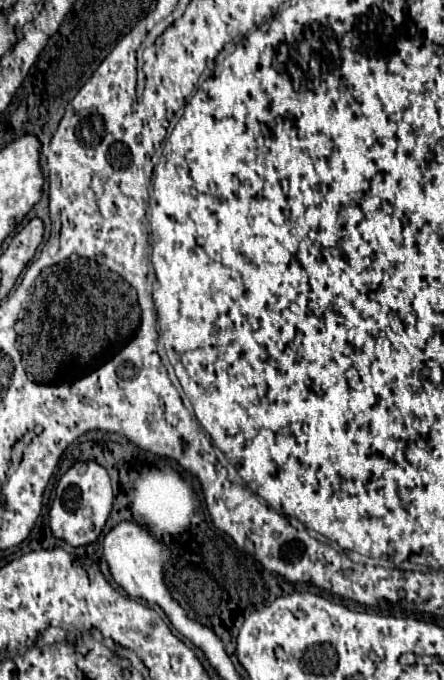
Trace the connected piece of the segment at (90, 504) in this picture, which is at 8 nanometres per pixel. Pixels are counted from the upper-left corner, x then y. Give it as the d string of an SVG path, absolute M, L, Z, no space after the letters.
M90 461L84 467L80 465L70 467L58 481L56 501L52 503L50 509L52 535L56 539L66 541L72 547L84 547L94 543L106 525L106 519L112 511L112 501L114 501L112 483L102 465Z

